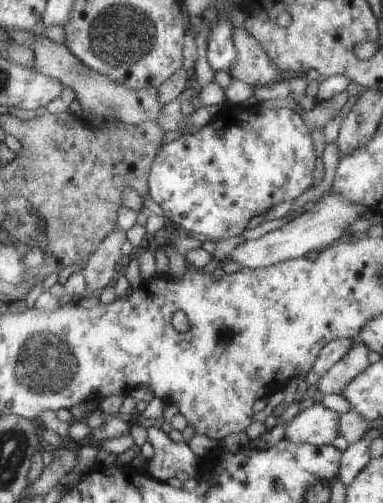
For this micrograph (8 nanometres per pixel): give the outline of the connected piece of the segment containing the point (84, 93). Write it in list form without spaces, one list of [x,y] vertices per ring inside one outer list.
[[[43,35],[35,37],[28,47],[33,54],[32,68],[44,76],[56,79],[63,87],[73,89],[82,113],[111,116],[119,122],[139,125],[155,119],[162,106],[156,96],[157,88],[130,90],[125,86],[120,86],[107,76],[99,75],[85,67],[63,42],[52,41]]]

